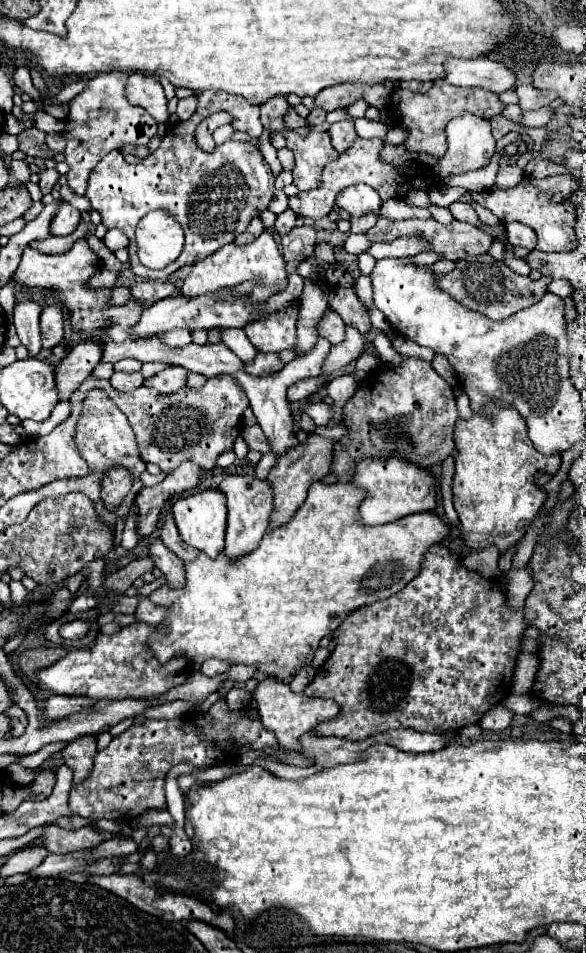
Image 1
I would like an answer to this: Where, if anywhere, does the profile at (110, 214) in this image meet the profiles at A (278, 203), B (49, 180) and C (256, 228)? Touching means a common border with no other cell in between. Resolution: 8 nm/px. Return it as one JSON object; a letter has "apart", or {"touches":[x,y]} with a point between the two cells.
{"A":{"touches":[271,199]},"B":"apart","C":{"touches":[250,222]}}

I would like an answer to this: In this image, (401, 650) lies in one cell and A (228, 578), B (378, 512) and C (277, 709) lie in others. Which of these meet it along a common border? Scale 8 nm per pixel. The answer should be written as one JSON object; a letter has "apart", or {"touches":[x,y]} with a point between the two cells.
{"A":{"touches":[392,594]},"B":"apart","C":{"touches":[325,698]}}

